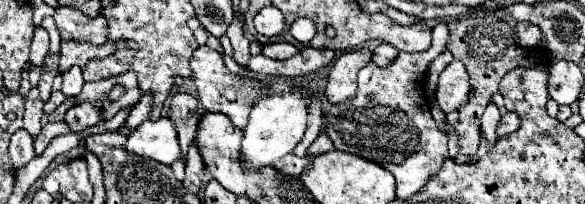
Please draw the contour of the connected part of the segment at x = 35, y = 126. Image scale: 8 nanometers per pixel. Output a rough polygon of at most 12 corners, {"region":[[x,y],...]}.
{"region":[[38,87],[26,97],[24,129],[36,137],[42,129]]}

